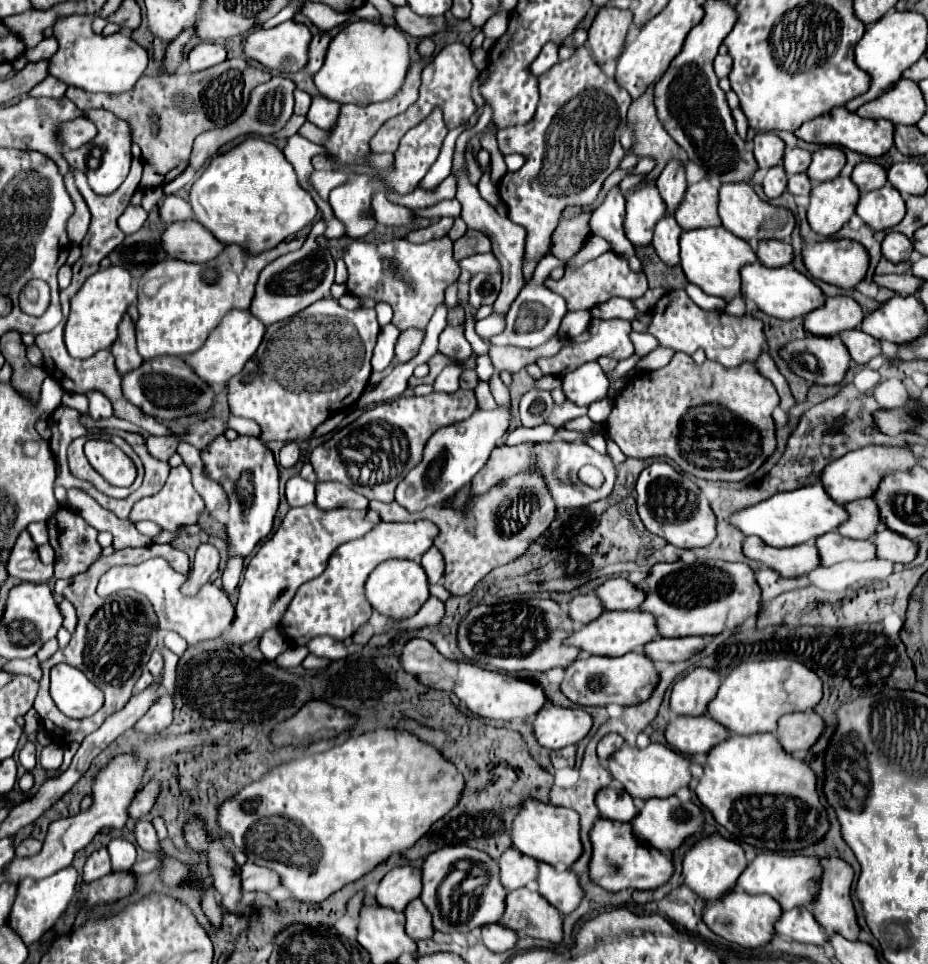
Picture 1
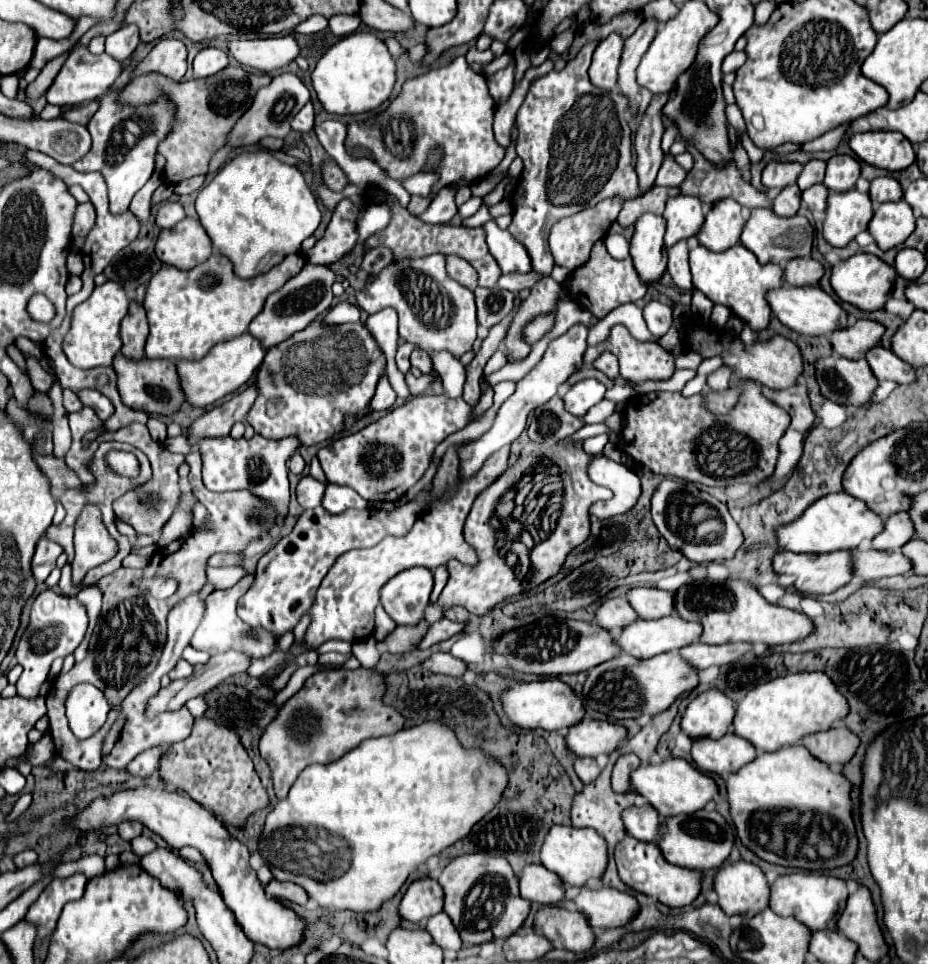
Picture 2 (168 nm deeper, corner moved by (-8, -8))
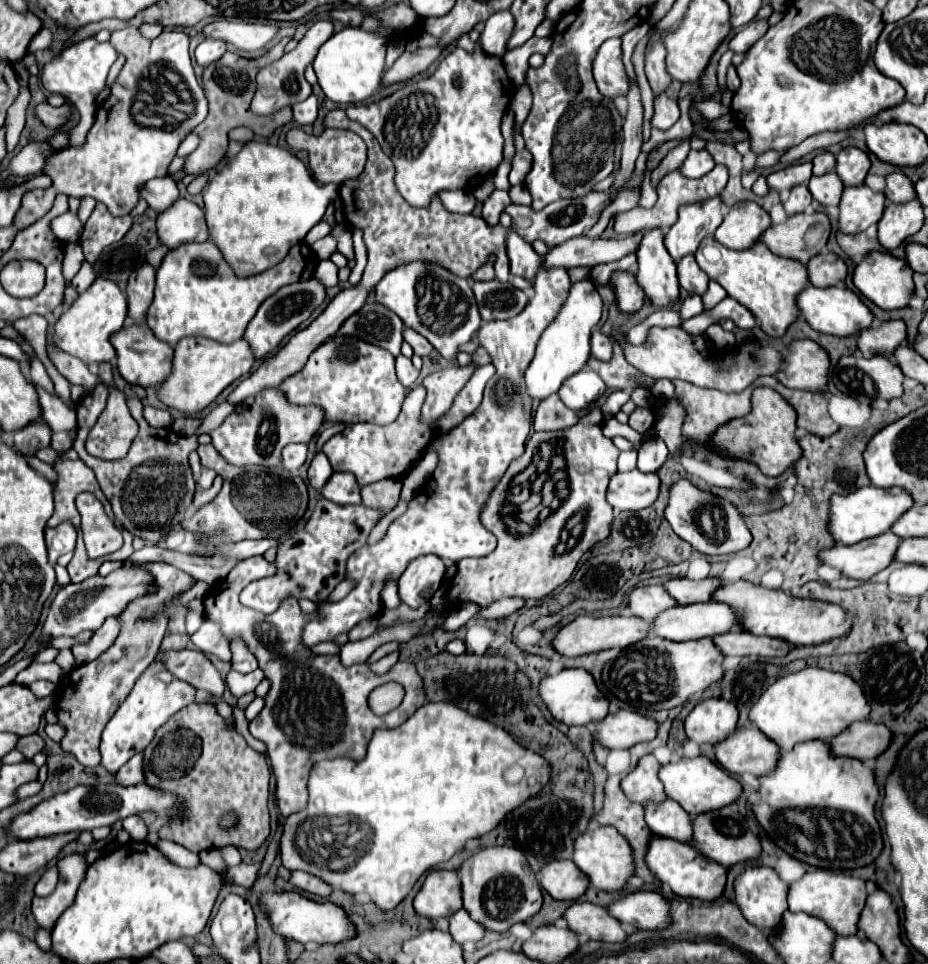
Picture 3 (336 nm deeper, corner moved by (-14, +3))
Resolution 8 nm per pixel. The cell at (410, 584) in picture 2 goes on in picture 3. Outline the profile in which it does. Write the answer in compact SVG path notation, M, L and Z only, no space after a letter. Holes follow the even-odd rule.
M422 555L414 559L398 579L400 599L412 609L418 609L438 591L444 573L446 565L436 555Z

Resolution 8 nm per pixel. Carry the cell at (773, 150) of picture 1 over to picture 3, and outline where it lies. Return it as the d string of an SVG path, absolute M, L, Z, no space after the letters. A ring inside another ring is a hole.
M796 163L796 165L788 165L780 171L774 171L766 177L768 187L782 191L782 189L792 189L794 185L806 185L812 177L812 163Z

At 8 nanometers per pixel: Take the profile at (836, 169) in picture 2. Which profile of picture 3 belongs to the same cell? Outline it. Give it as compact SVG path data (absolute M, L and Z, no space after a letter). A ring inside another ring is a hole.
M856 147L842 149L840 155L836 157L836 173L846 187L864 183L868 169L870 169L868 155Z

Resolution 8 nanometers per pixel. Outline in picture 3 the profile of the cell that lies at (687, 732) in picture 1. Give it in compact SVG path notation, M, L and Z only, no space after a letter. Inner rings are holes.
M744 727L714 747L720 765L736 775L750 773L764 777L776 769L780 747L756 727Z

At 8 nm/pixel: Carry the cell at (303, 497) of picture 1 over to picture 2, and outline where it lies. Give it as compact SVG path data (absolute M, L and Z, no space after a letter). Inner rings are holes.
M304 476L298 486L296 486L296 498L298 504L304 510L312 510L316 506L322 504L322 496L324 496L324 484L320 484L318 480L314 480L312 476Z

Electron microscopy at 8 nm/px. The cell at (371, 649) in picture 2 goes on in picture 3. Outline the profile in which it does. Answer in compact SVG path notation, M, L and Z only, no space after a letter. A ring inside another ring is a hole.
M390 653L386 655L382 661L376 661L376 663L370 663L368 667L374 671L374 673L388 673L398 661L398 653Z

